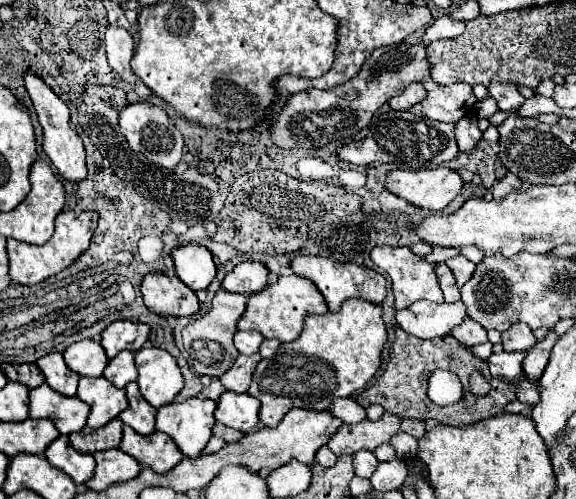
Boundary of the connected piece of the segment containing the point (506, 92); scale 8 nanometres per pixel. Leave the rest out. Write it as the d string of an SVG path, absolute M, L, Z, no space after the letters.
M493 83L489 87L489 95L497 101L499 109L501 111L513 111L513 109L519 109L527 99L517 91L517 85L499 85L499 83Z

